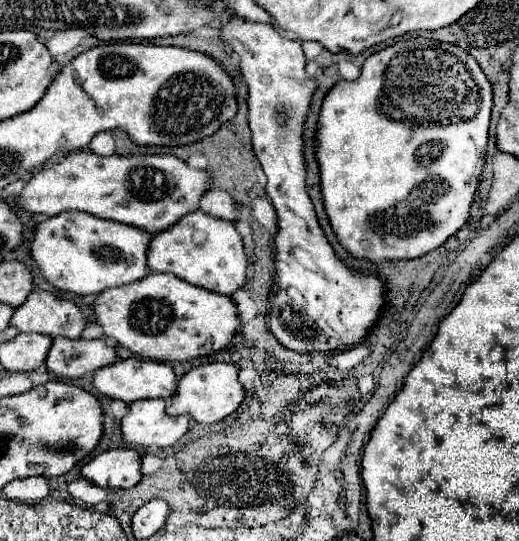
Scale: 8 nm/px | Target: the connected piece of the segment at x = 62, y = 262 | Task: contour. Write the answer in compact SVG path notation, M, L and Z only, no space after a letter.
M62 212L38 224L30 242L30 250L42 276L52 286L72 294L88 296L100 294L106 288L142 280L150 272L146 264L150 240L152 234L138 230L136 226L102 220L86 212Z

